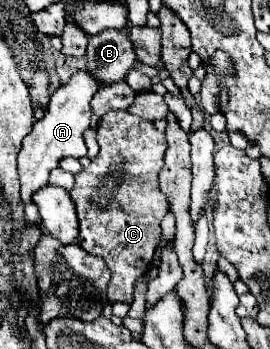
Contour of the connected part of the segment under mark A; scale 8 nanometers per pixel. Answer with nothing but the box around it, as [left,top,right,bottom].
[19,71,101,223]

